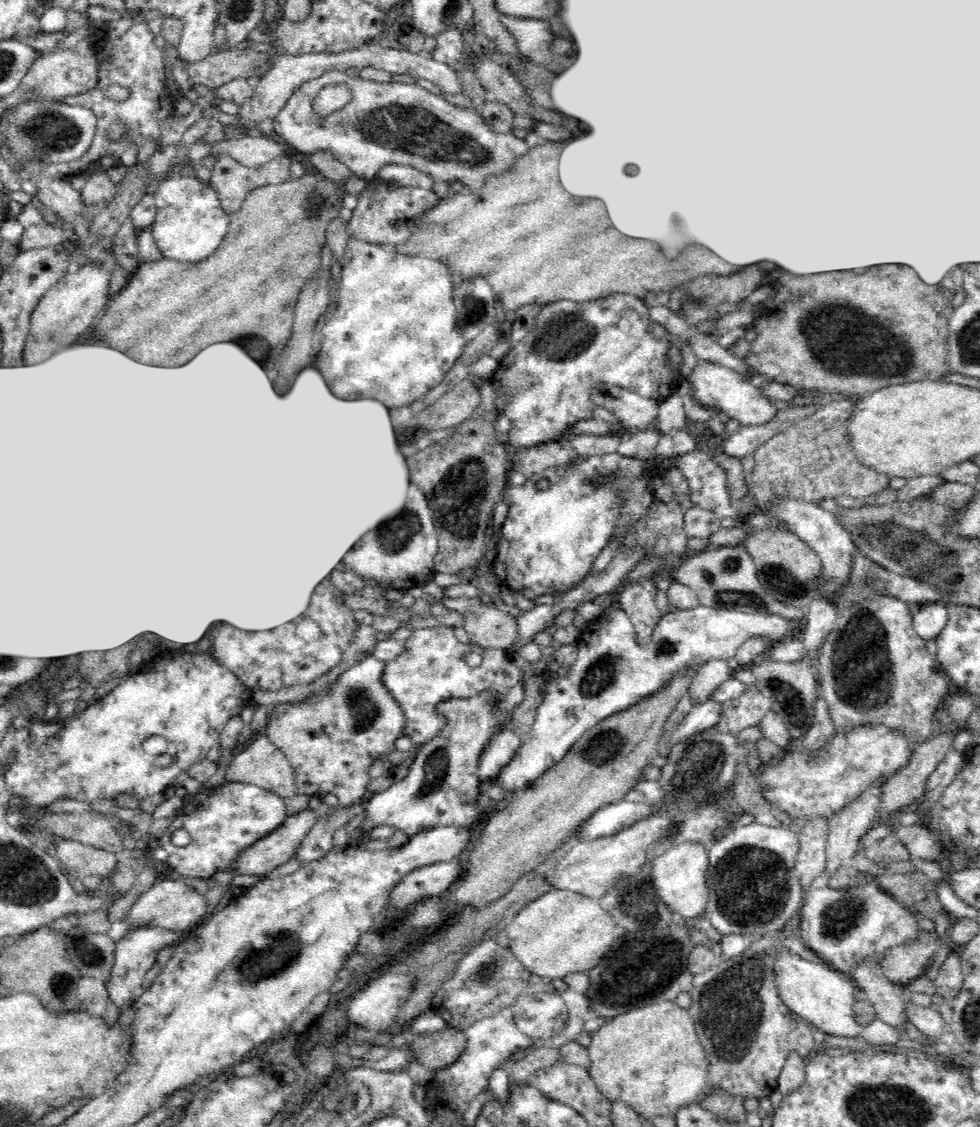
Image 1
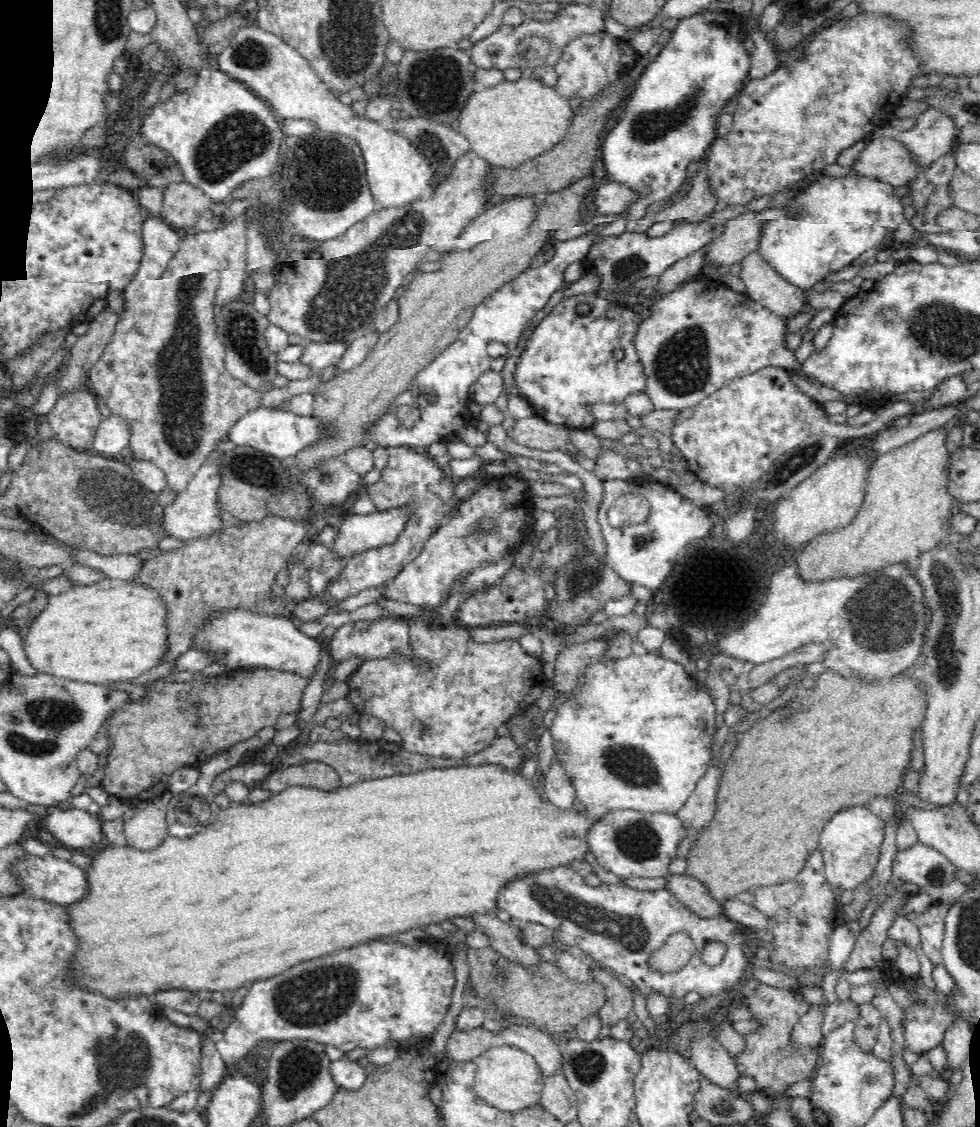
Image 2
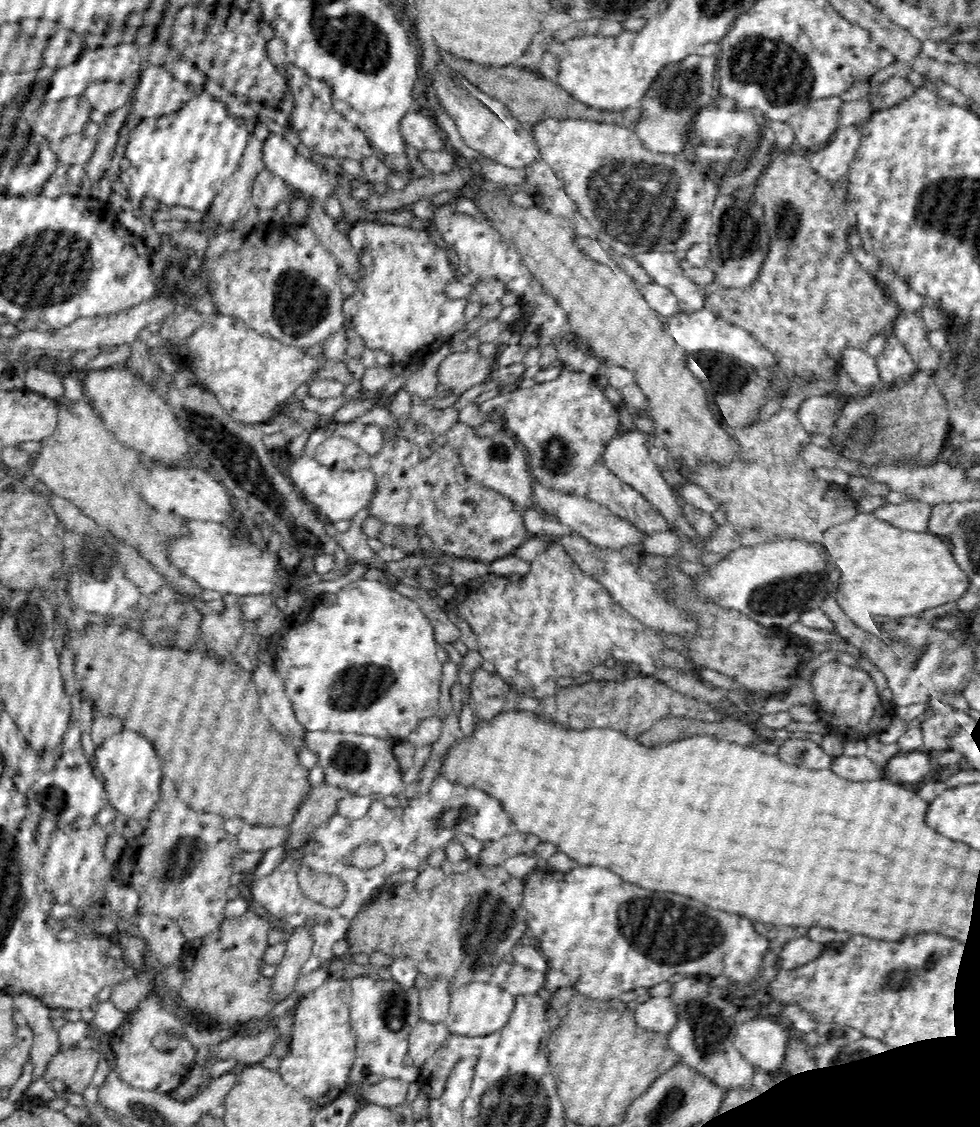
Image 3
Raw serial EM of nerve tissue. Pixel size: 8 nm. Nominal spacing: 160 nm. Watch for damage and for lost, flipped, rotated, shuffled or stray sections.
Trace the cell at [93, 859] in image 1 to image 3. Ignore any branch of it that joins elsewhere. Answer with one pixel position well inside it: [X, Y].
[56, 119]

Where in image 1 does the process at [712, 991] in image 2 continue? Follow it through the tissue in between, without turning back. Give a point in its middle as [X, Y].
[387, 123]

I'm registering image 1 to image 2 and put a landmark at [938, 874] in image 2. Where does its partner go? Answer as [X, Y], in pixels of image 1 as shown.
[103, 194]

